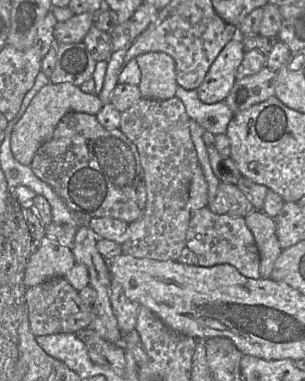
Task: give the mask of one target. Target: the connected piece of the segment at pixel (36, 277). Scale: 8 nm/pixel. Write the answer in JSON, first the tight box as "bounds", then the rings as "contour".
{"bounds":[24,236,75,288],"contour":[[[45,236],[29,257],[24,284],[30,288],[52,278],[64,277],[75,264],[74,255],[68,247]]]}

